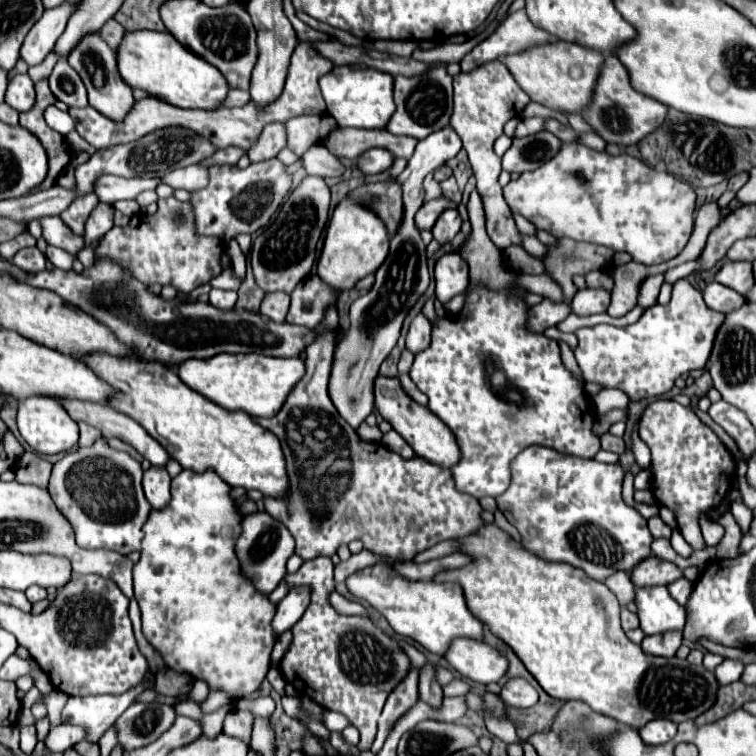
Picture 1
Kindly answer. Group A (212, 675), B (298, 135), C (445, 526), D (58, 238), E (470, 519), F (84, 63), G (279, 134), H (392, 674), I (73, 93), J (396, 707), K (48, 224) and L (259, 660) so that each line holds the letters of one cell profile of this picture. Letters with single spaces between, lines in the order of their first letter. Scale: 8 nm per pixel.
A L
B
C E
D K
F
G
H
I
J

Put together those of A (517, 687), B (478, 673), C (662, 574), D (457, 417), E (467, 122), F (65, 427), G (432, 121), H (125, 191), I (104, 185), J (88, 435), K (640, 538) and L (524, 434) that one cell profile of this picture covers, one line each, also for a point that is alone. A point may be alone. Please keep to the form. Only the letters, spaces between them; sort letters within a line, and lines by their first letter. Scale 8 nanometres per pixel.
A
B
C
D L
E
F
G
H I
J
K

